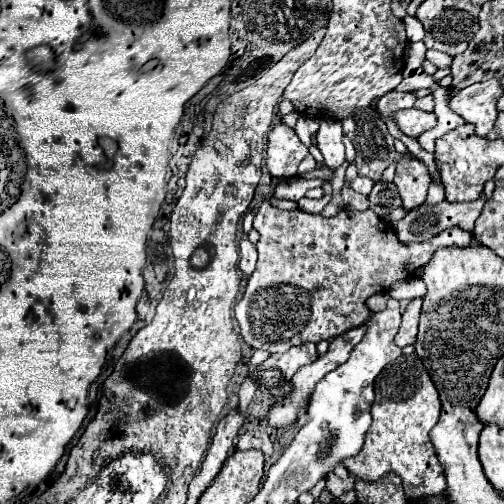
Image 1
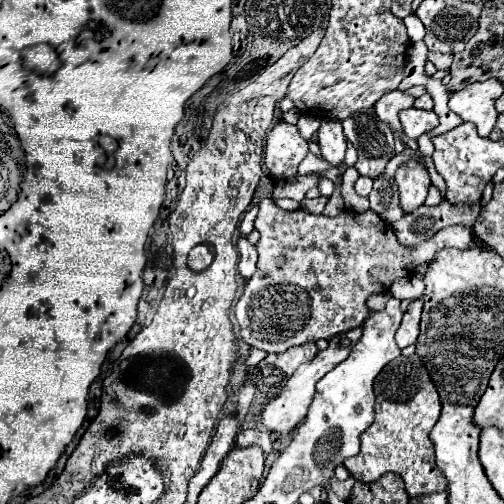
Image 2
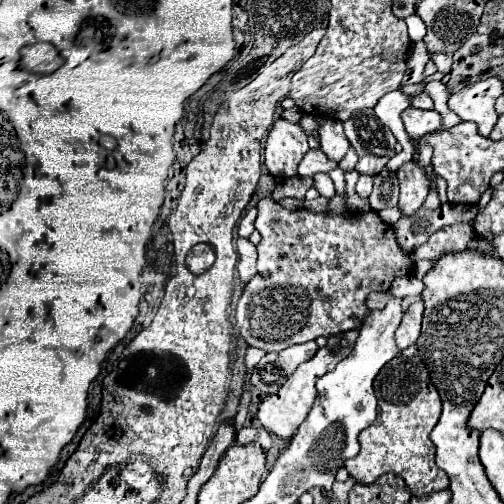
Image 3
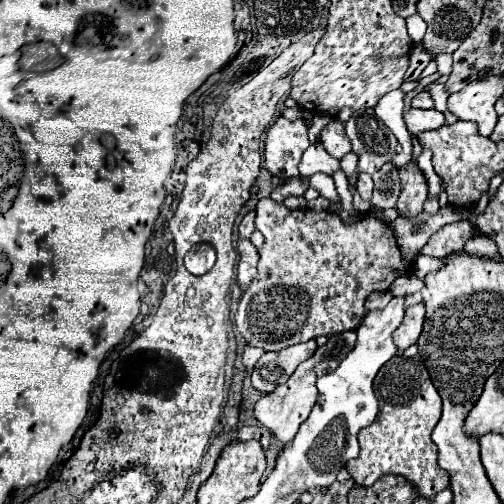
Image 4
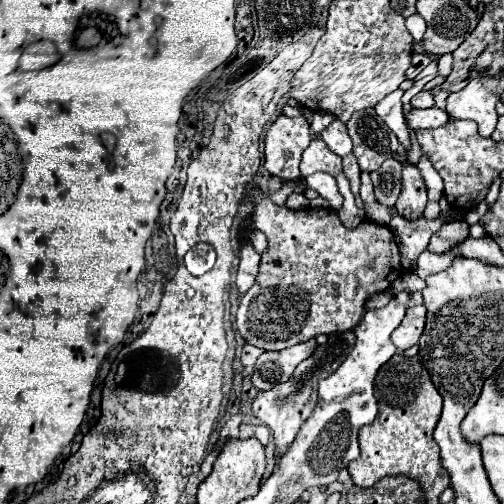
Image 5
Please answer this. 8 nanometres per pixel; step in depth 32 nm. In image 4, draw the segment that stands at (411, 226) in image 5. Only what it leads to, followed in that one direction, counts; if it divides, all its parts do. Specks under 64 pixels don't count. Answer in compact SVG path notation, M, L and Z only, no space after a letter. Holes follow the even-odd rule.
M448 204L448 206L440 208L436 214L428 214L428 212L422 210L414 218L400 216L390 226L392 226L394 234L396 234L396 242L398 242L400 250L402 250L402 256L408 260L408 264L414 264L414 256L418 254L418 250L428 242L428 238L434 232L438 232L446 224L468 220L470 214L472 214L472 210L452 208Z

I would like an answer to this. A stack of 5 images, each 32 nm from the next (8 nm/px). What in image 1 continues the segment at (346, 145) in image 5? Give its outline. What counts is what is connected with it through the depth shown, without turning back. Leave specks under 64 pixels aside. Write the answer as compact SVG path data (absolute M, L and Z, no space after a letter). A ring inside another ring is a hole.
M322 120L316 132L316 146L324 156L324 166L336 170L344 162L344 144L342 144L342 124L340 120Z

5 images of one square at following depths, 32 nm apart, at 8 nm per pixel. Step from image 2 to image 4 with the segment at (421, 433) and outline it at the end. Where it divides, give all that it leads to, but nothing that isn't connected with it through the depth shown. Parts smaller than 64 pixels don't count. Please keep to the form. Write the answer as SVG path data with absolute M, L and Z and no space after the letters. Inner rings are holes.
M418 356L404 358L404 368L380 368L374 380L380 412L368 428L360 430L360 454L346 464L346 470L360 486L372 486L384 474L400 474L412 482L418 496L432 498L448 488L448 474L436 464L436 444L430 440L432 428L440 420L442 400L430 382L428 370Z

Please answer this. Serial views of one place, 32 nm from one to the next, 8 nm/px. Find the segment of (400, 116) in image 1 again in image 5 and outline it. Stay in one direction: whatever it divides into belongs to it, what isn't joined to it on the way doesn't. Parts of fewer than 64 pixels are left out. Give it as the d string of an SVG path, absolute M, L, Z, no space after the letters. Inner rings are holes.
M432 106L428 110L414 110L412 108L406 114L406 122L414 132L426 130L426 128L440 128L448 122L448 114L446 114L446 110L440 110L436 106Z

